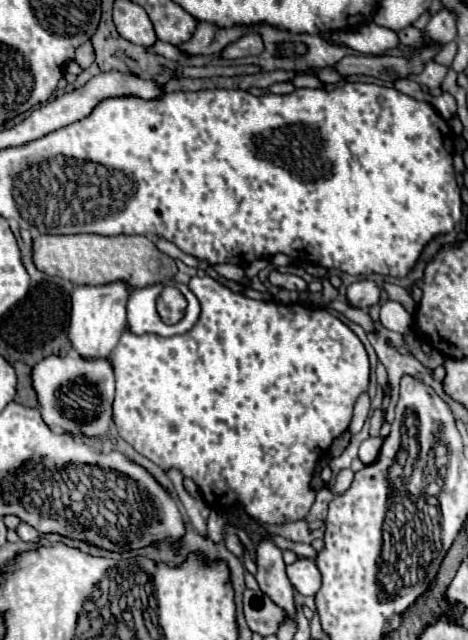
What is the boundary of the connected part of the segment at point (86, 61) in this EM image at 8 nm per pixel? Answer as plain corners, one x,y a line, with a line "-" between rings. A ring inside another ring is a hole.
86,41
84,45
80,45
78,49
76,49
76,63
82,67
82,69
86,69
86,67
90,67
90,63
94,61
94,49
92,49
92,43
90,41

